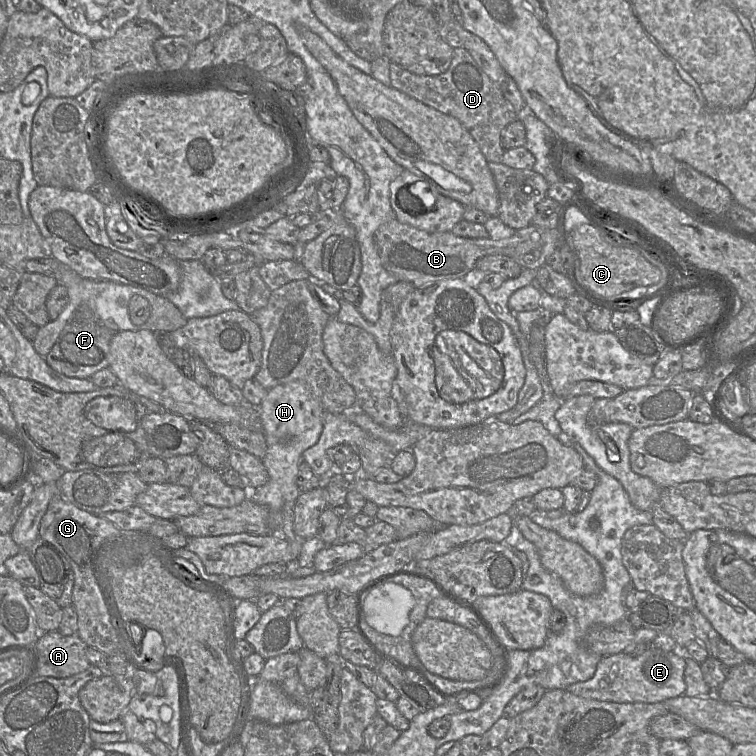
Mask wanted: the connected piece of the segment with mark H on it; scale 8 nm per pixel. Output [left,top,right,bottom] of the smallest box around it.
[248,381,325,513]

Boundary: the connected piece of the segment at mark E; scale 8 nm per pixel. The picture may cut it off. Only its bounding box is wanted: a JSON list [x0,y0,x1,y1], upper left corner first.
[566,647,686,703]

